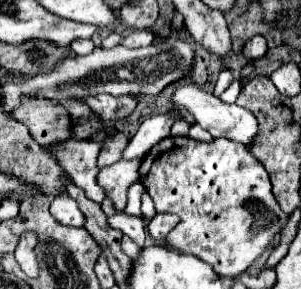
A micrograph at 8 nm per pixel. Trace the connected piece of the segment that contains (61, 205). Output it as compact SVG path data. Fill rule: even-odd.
M56 196L50 204L50 212L58 224L64 224L64 226L82 226L84 224L84 214L80 212L76 200L72 200L70 196Z

